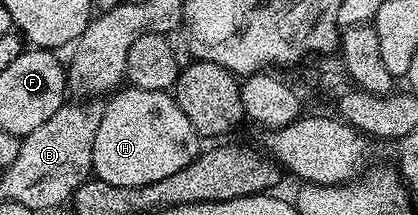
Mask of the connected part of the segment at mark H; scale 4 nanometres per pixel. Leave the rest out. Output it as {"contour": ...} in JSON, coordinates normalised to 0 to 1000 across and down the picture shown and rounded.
{"contour":[[[313,405],[289,409],[285,423],[270,428],[256,456],[249,530],[244,535],[244,572],[234,572],[234,628],[225,628],[225,721],[220,726],[220,800],[227,837],[251,842],[273,870],[340,870],[349,851],[378,851],[378,833],[397,833],[397,814],[416,814],[416,795],[435,795],[435,777],[445,777],[445,758],[455,758],[483,707],[483,642],[464,609],[464,591],[455,591],[455,553],[445,553],[445,535],[435,535],[435,498],[426,498],[419,447],[402,423],[340,423],[337,414],[318,414]]]}

